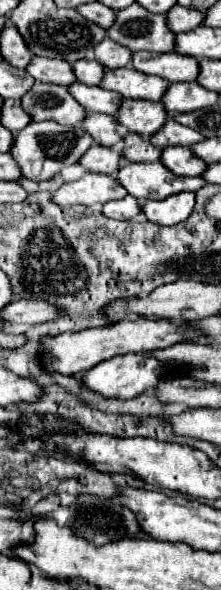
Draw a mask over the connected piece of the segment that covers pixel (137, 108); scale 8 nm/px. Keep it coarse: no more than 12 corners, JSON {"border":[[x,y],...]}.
{"border":[[124,99],[116,119],[152,137],[164,127],[162,103]]}

